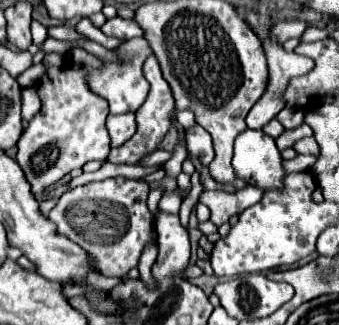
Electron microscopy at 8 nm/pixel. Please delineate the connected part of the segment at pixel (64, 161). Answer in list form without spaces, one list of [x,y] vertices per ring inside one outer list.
[[[56,52],[46,54],[42,64],[46,68],[38,80],[42,106],[20,134],[16,156],[34,194],[42,194],[48,186],[58,184],[66,174],[82,168],[86,162],[106,160],[110,152],[110,136],[106,130],[108,102],[90,90],[86,70],[74,70],[68,64],[68,56]]]

